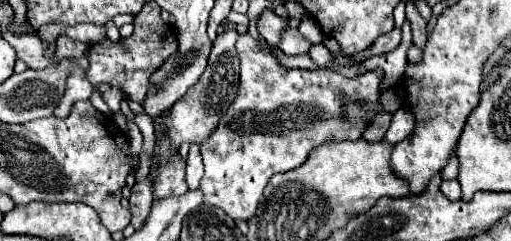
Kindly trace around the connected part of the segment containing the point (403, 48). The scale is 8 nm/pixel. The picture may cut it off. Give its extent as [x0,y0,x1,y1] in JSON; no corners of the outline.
[364,19,412,83]

